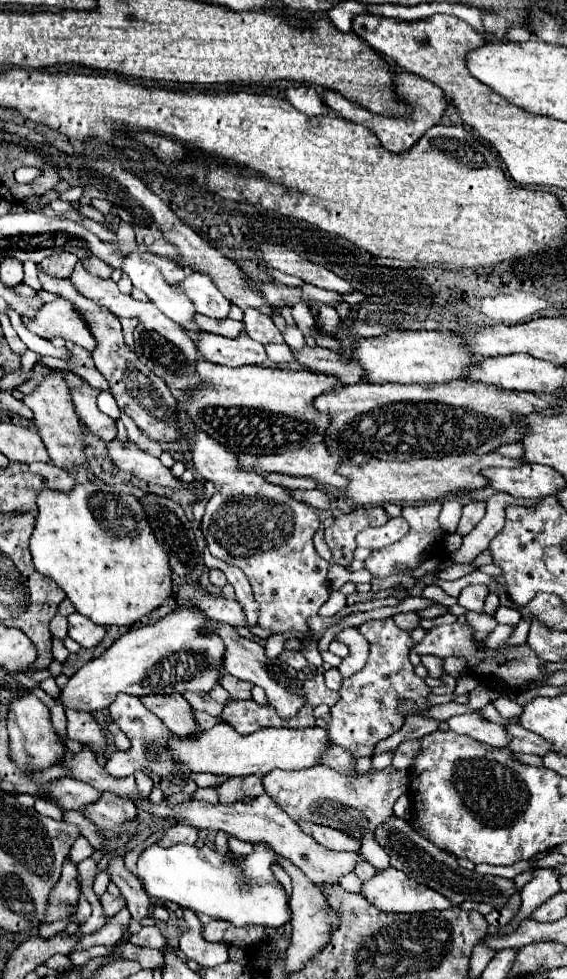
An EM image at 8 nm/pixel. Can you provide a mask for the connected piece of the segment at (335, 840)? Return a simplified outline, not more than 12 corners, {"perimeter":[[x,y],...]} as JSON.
{"perimeter":[[297,821],[311,835],[333,851],[359,851],[361,841],[337,829]]}

